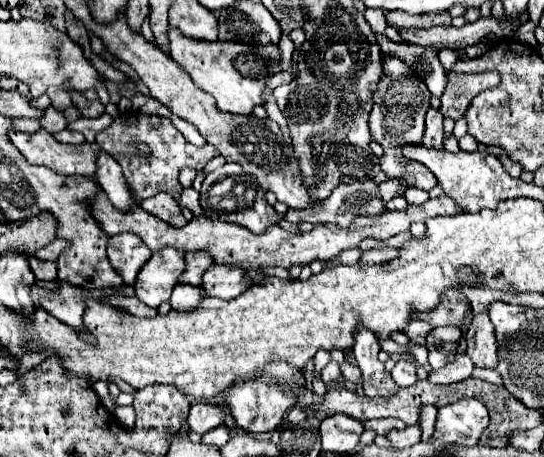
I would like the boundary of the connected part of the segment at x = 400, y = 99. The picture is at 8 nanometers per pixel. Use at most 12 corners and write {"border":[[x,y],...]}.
{"border":[[386,58],[370,112],[388,180],[432,190],[428,168],[400,156],[422,142],[430,92],[424,80]]}

